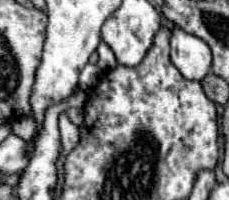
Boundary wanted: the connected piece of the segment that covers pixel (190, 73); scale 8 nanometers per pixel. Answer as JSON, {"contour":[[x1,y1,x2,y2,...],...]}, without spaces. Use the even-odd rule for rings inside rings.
{"contour":[[174,27,170,47,172,47,170,53,172,63,182,73,184,79,202,81,208,75,212,67,212,51,202,39,184,33,180,27]]}

